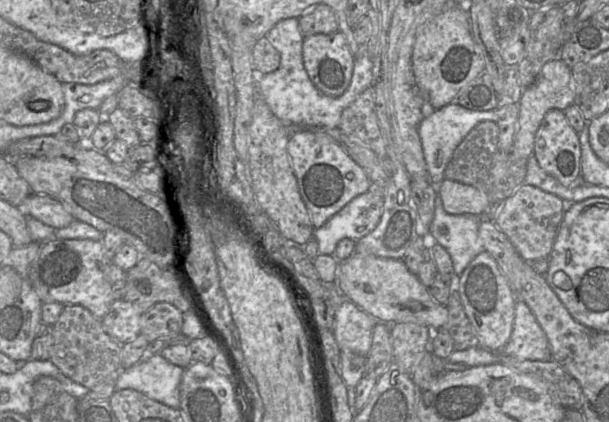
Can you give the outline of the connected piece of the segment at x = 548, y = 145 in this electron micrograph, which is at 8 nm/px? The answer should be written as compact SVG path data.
M551 110L544 116L535 135L533 156L539 166L565 187L575 185L581 174L581 143L578 132L569 124L562 110Z

